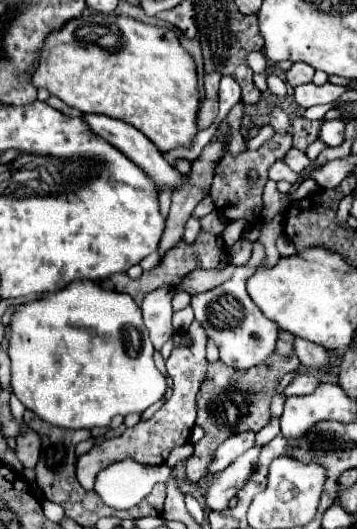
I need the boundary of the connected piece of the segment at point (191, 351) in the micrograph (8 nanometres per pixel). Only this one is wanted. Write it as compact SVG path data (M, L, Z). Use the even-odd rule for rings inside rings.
M194 321L188 329L190 337L192 337L192 345L186 347L176 347L170 355L170 359L166 361L166 371L168 377L172 379L172 397L146 421L140 421L138 425L126 429L120 437L116 439L106 439L98 445L94 445L88 453L84 453L78 459L78 481L84 489L92 489L96 475L100 473L100 469L106 469L108 465L116 463L116 461L124 461L124 459L134 459L140 465L162 465L170 451L176 445L184 445L190 437L190 431L194 427L196 421L196 395L198 389L204 381L204 373L206 373L206 333L202 329L202 325L198 321Z

